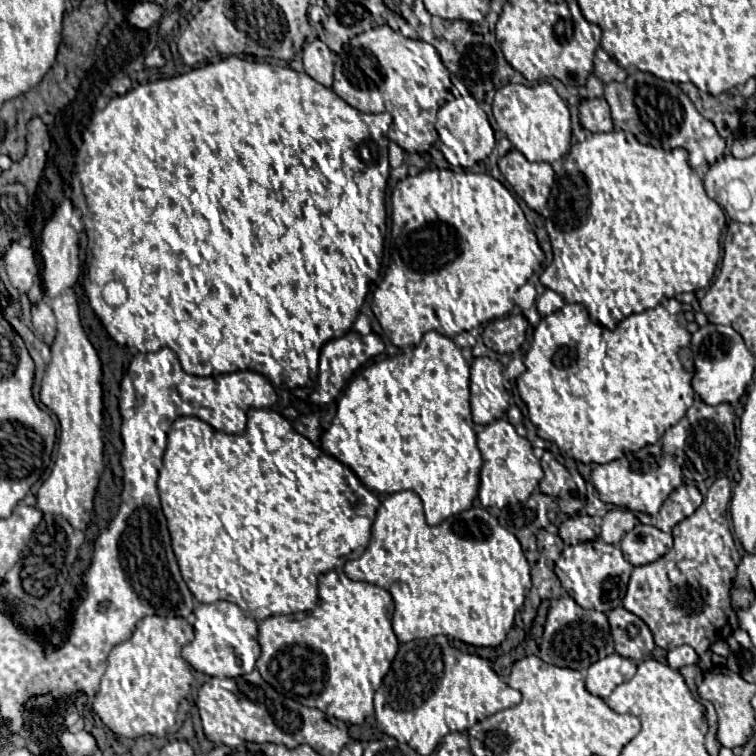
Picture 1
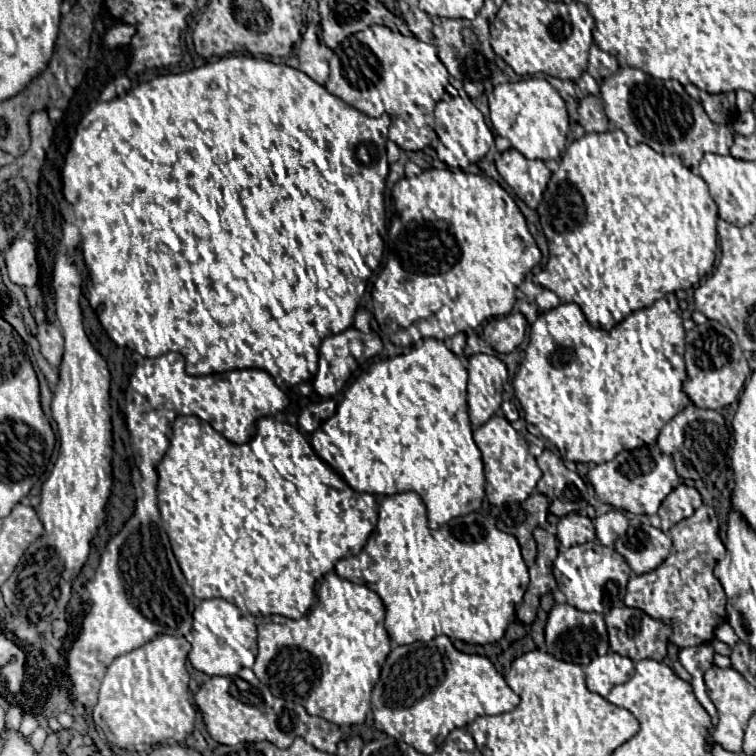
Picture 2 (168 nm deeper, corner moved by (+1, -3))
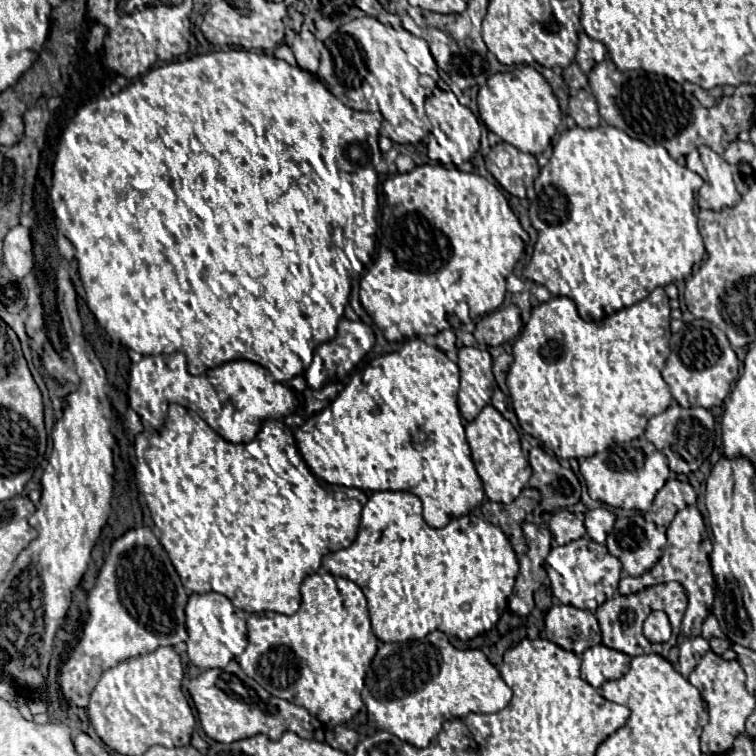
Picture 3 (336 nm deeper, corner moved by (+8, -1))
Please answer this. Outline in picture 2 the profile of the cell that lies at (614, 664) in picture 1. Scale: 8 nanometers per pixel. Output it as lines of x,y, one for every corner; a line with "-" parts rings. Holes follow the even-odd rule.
608,651
606,655
596,657
586,667
586,685
590,691
608,697
614,685
626,683
632,675
634,675
634,661
614,651

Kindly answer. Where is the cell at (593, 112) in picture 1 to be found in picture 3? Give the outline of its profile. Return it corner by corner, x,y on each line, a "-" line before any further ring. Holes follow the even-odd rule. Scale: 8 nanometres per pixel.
581,89
577,95
569,99
569,115
575,119
575,123
583,129
599,127
599,111
597,101
589,89

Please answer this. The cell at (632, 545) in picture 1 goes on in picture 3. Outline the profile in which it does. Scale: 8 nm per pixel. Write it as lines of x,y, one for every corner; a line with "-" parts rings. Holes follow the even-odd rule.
613,509
617,515
615,529
607,535
607,549
611,555
615,555
621,563
627,575
643,575
647,573
663,555
663,547
667,545
666,528
655,525
651,521
645,521
639,511
625,511
625,509

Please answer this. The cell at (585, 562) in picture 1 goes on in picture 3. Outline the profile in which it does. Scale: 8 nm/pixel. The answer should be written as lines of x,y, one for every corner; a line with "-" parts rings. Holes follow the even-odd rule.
581,537
563,547
551,549
547,557
547,573
551,579
551,591
561,603
595,613
603,601
615,595
621,577
621,561
613,557
603,545
589,537

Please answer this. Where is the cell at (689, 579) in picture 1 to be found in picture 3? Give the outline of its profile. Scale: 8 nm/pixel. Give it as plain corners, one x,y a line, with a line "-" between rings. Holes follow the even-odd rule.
685,507
675,515
671,525
667,527
667,549
659,559
659,563
647,571
645,575
639,577
623,577
619,583
619,593
621,595
631,595
639,593
645,587
653,587
659,583
667,581
677,581
683,585
689,605
681,621
681,635
683,637
699,637
701,635
701,625
705,617
711,613
713,607
713,595
715,595
715,579
711,575
711,565
709,565
709,553
711,553
711,541
707,537
707,529
703,523
703,515
699,513
697,507

